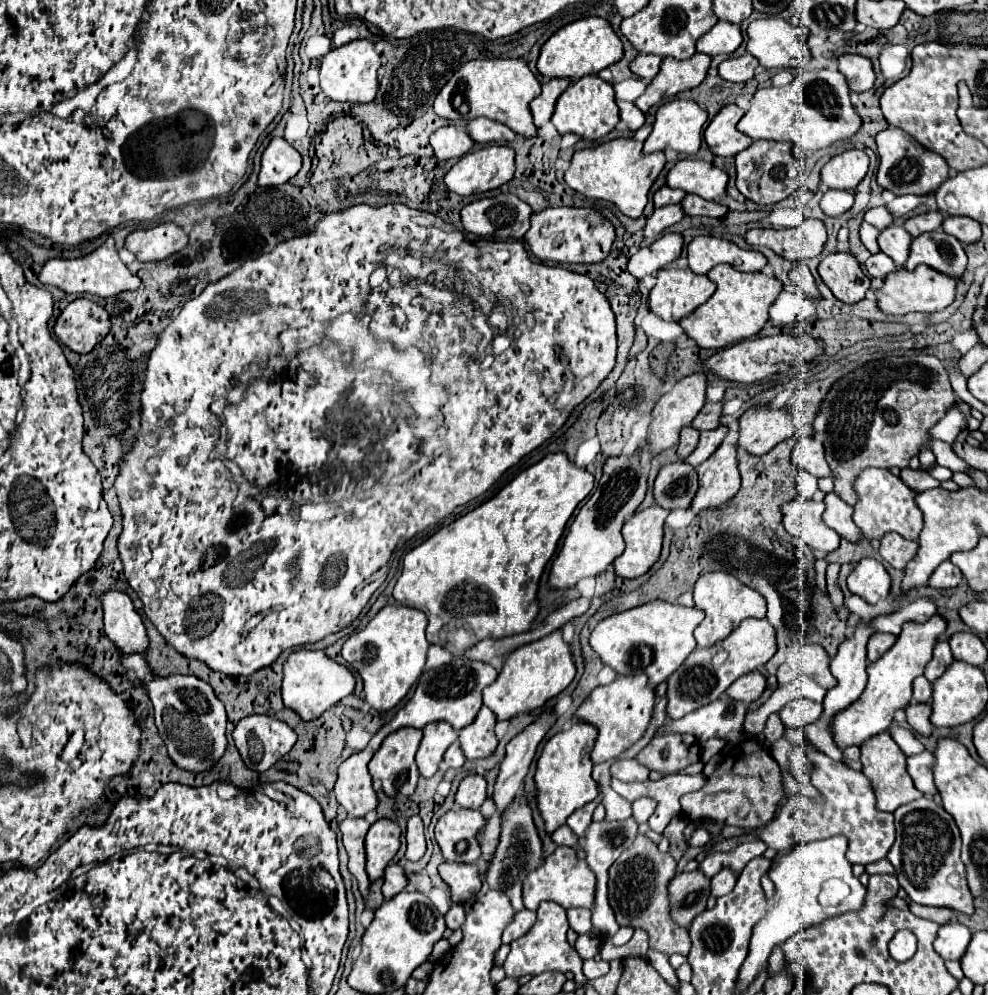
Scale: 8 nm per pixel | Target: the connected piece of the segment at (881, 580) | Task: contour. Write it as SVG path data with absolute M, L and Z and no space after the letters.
M862 558L848 576L848 590L868 604L876 604L890 592L890 576L874 558Z

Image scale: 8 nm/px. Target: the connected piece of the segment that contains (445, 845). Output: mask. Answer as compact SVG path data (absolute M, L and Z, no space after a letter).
M452 808L436 824L436 842L448 862L476 862L480 844L476 834L486 824L480 810Z

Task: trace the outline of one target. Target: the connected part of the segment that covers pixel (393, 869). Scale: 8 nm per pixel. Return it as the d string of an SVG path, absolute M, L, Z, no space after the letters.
M390 864L390 866L386 868L386 874L384 874L384 886L382 886L384 898L390 900L390 898L396 896L398 892L402 892L406 884L408 884L408 880L406 880L404 870L402 870L398 864Z

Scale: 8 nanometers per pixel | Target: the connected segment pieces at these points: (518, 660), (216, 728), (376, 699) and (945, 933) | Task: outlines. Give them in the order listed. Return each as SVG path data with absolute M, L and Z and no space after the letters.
M556 630L536 642L516 648L504 662L494 684L484 688L484 704L496 714L498 720L510 720L518 714L526 714L542 708L550 698L558 696L570 686L576 676L572 654L568 644L562 640L562 632Z
M124 656L122 664L128 668L128 678L138 684L138 688L146 688L150 700L154 704L156 726L158 732L168 748L170 760L186 772L208 772L212 770L218 760L224 756L228 738L226 738L226 724L228 714L224 704L216 698L210 684L194 678L194 676L168 676L158 678L150 672L144 656Z
M384 606L364 630L352 634L342 646L342 658L364 682L364 700L378 712L394 708L418 680L426 664L426 616L406 606Z
M952 920L944 926L940 926L934 948L944 960L960 960L966 952L966 946L968 946L970 938L972 938L970 928Z

